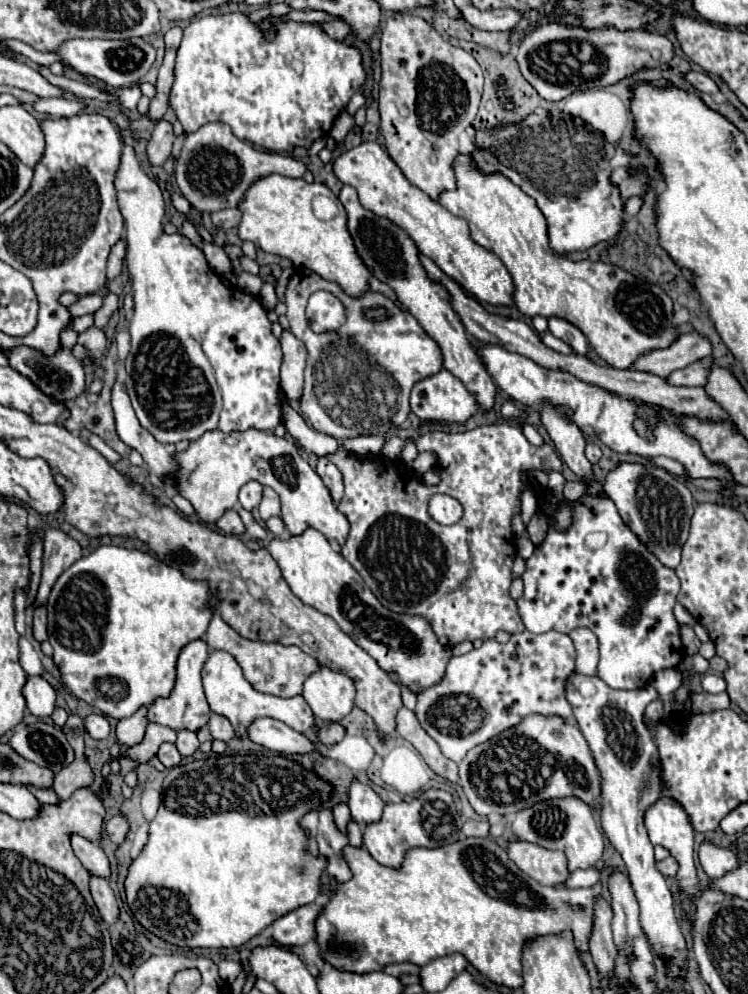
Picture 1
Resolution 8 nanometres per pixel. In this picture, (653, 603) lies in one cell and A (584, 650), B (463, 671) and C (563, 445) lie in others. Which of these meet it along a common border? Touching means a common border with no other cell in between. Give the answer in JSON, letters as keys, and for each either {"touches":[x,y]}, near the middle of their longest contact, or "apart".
{"A":{"touches":[596,639]},"B":{"touches":[546,632]},"C":{"touches":[594,495]}}

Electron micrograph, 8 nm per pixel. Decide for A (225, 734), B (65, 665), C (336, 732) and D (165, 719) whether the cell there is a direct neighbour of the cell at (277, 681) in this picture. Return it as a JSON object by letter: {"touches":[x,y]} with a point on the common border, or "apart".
{"A":"apart","B":{"touches":[208,622]},"C":"apart","D":{"touches":[206,643]}}

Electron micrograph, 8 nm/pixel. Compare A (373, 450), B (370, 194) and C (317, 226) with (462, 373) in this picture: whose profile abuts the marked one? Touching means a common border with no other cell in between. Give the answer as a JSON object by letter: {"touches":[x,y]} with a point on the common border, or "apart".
{"A":"apart","B":{"touches":[382,217]},"C":{"touches":[352,237]}}

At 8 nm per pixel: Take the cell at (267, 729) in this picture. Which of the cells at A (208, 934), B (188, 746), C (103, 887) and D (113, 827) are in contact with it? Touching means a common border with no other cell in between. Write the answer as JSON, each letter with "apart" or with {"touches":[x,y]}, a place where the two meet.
{"A":{"touches":[277,754]},"B":"apart","C":"apart","D":"apart"}

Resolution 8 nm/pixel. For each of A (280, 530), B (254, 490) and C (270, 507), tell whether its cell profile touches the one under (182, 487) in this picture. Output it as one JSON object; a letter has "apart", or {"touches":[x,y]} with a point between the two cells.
{"A":{"touches":[285,526]},"B":{"touches":[246,483]},"C":{"touches":[278,495]}}

